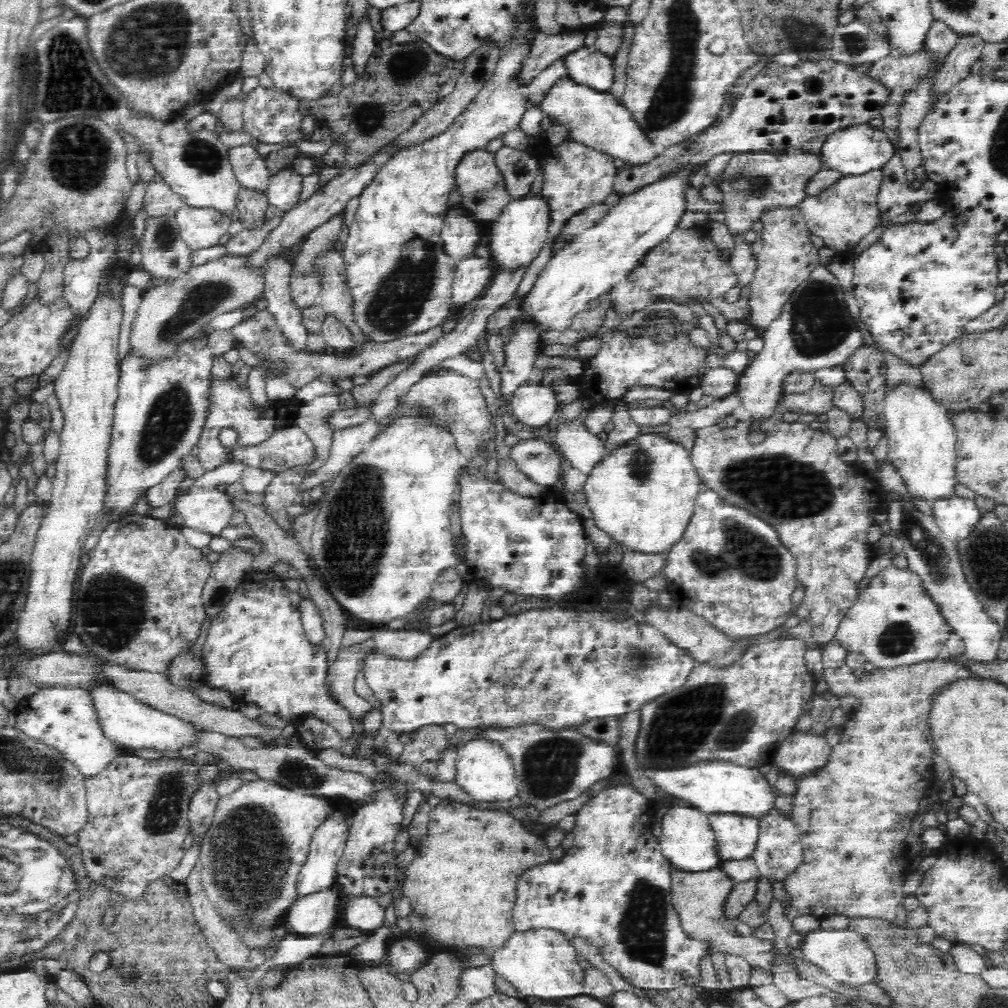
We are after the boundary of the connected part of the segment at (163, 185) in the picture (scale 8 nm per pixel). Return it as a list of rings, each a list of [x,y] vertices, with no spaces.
[[[161,174],[145,182],[146,194],[144,195],[144,212],[148,215],[156,216],[164,213],[175,213],[185,206],[182,199],[172,192],[171,187],[164,181]]]

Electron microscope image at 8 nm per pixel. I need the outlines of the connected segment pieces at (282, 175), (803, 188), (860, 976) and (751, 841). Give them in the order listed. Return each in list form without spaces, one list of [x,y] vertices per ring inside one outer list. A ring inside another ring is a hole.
[[[289,168],[280,171],[270,177],[267,200],[278,212],[286,213],[300,200],[303,177]]]
[[[790,147],[788,151],[790,154],[785,151],[736,153],[723,168],[720,185],[716,185],[722,192],[719,219],[733,237],[746,234],[764,212],[774,208],[794,208],[808,196],[810,180],[824,169],[824,159],[801,147]]]
[[[819,928],[814,932],[807,933],[804,941],[799,944],[797,953],[810,964],[817,966],[831,981],[851,986],[855,990],[864,984],[872,983],[877,975],[874,955],[865,945],[863,938],[848,929],[826,930]]]
[[[734,814],[707,815],[713,830],[720,860],[752,857],[760,834],[759,819]]]

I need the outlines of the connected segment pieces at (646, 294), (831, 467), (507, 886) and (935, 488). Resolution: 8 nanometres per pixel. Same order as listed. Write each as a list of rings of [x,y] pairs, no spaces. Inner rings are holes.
[[[705,226],[688,229],[676,227],[666,238],[654,248],[630,271],[630,274],[610,290],[614,310],[618,314],[631,315],[643,310],[648,305],[665,300],[672,300],[682,306],[687,315],[690,302],[708,302],[715,306],[730,322],[741,322],[748,312],[749,287],[740,286],[741,294],[735,302],[728,302],[725,294],[738,285],[738,277],[732,270],[730,258],[728,262],[721,260],[714,248]]]
[[[778,412],[767,419],[758,420],[751,416],[750,418],[746,418],[746,420],[736,420],[736,426],[734,427],[724,427],[721,429],[717,425],[714,425],[708,428],[700,428],[696,432],[696,444],[694,444],[694,448],[691,450],[691,461],[698,476],[700,476],[702,484],[710,487],[710,489],[714,489],[722,500],[733,505],[738,505],[740,508],[745,508],[753,516],[758,516],[762,520],[768,521],[777,530],[782,545],[788,548],[797,561],[796,577],[799,585],[802,585],[805,589],[805,598],[802,605],[809,610],[807,619],[810,620],[812,628],[812,640],[822,647],[832,641],[842,617],[848,612],[850,605],[854,603],[854,600],[858,596],[857,585],[864,578],[866,569],[868,569],[871,562],[871,544],[868,540],[868,530],[870,530],[870,526],[876,524],[874,515],[883,506],[880,499],[882,491],[877,482],[871,476],[863,476],[860,473],[858,474],[856,470],[852,470],[852,466],[848,466],[848,463],[837,455],[837,439],[833,436],[822,433],[819,428],[810,427],[808,424],[799,421],[788,424],[782,420],[782,416]],[[752,432],[764,432],[764,441],[759,444],[750,443],[748,438],[750,438]]]
[[[446,797],[432,808],[427,833],[420,838],[420,846],[416,846],[414,858],[404,870],[402,896],[409,898],[412,912],[422,918],[425,930],[436,944],[455,953],[478,948],[484,954],[492,954],[515,933],[515,880],[524,869],[550,862],[551,850],[544,842],[544,833],[532,831],[510,811],[478,810],[474,805],[454,802]]]
[[[911,385],[893,387],[883,401],[884,428],[889,449],[888,464],[900,474],[908,494],[932,505],[938,500],[954,496],[956,480],[955,428],[950,420],[951,413],[940,406],[924,387]]]

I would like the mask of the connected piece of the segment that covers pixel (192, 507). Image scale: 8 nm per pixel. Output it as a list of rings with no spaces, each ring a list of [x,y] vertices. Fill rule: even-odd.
[[[191,486],[188,490],[177,495],[175,508],[181,514],[184,527],[204,532],[212,537],[219,536],[226,527],[231,526],[233,514],[236,509],[233,499],[225,492],[224,488],[204,488]]]

